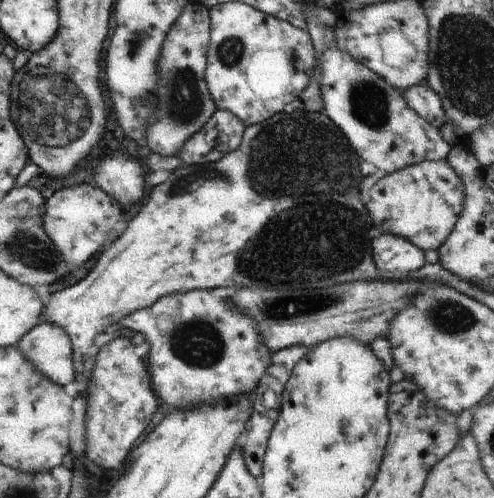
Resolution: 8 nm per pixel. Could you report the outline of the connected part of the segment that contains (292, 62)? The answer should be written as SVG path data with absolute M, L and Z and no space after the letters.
M230 1L226 3L219 2L216 6L209 8L209 17L211 27L204 80L206 80L208 92L210 92L210 98L212 98L215 107L218 110L225 110L226 112L230 112L230 114L234 114L234 116L236 116L240 122L243 122L246 127L262 124L264 120L272 118L274 114L278 114L278 112L282 112L282 110L286 112L286 110L289 109L291 102L297 100L298 96L300 96L302 91L308 86L310 79L314 76L314 70L316 70L316 55L314 54L314 46L312 46L312 39L308 36L308 32L299 30L289 22L280 20L275 16L270 16L270 14L256 10L255 8L238 1Z

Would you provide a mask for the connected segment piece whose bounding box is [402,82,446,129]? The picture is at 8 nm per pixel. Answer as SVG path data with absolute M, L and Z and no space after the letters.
M424 82L419 85L407 88L402 91L406 104L424 120L428 120L432 126L440 129L444 124L445 112L440 100L440 96L436 94Z

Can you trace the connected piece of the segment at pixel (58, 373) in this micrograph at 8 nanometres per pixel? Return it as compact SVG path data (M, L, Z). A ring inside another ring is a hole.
M42 321L20 339L18 350L48 380L66 386L76 380L72 344L64 328Z

